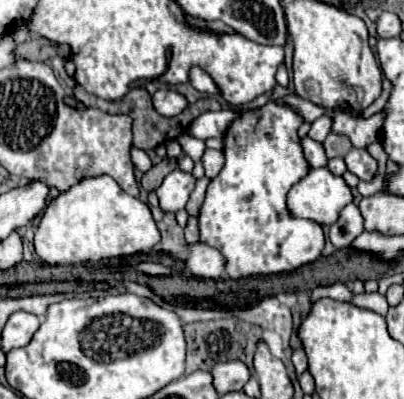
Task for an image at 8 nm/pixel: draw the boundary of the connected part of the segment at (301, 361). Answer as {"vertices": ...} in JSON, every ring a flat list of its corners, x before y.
{"vertices":[[297,348,297,350,293,352,293,366,295,366,297,376,301,376,301,372,307,370,307,356,305,356,303,348]]}

